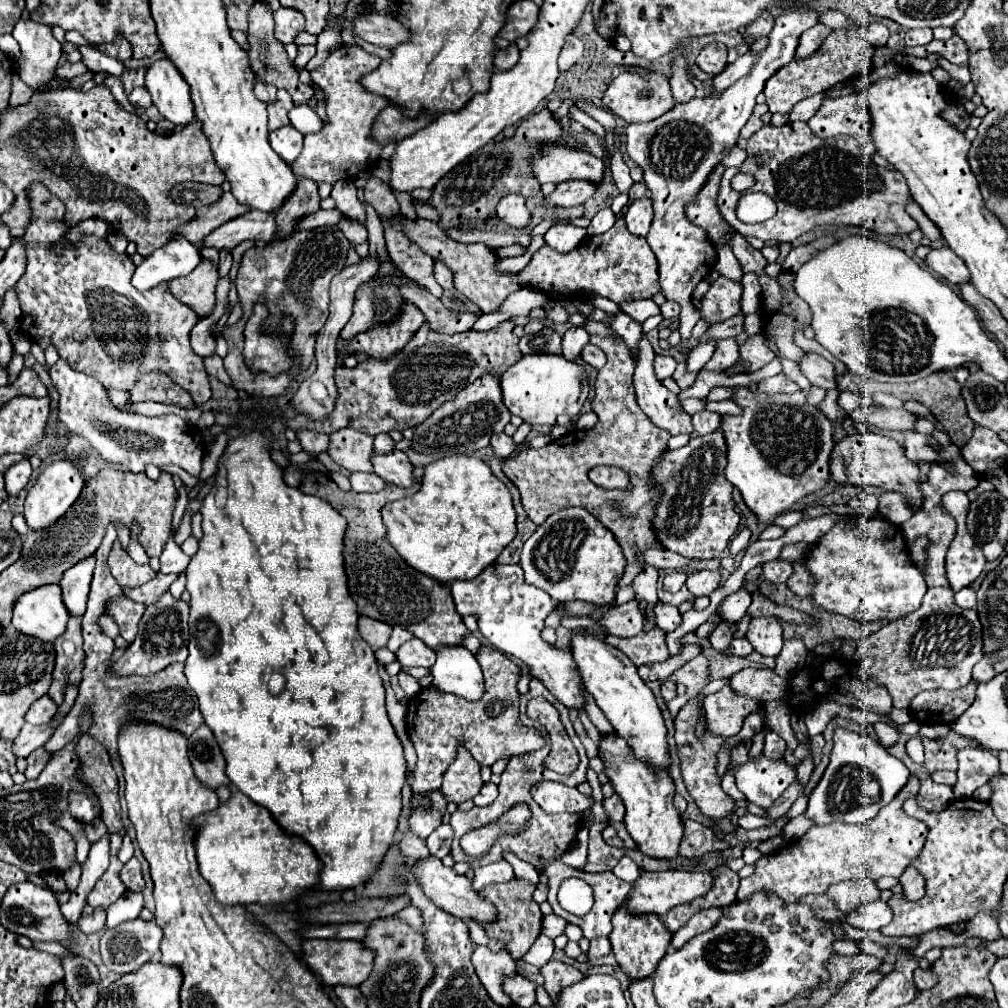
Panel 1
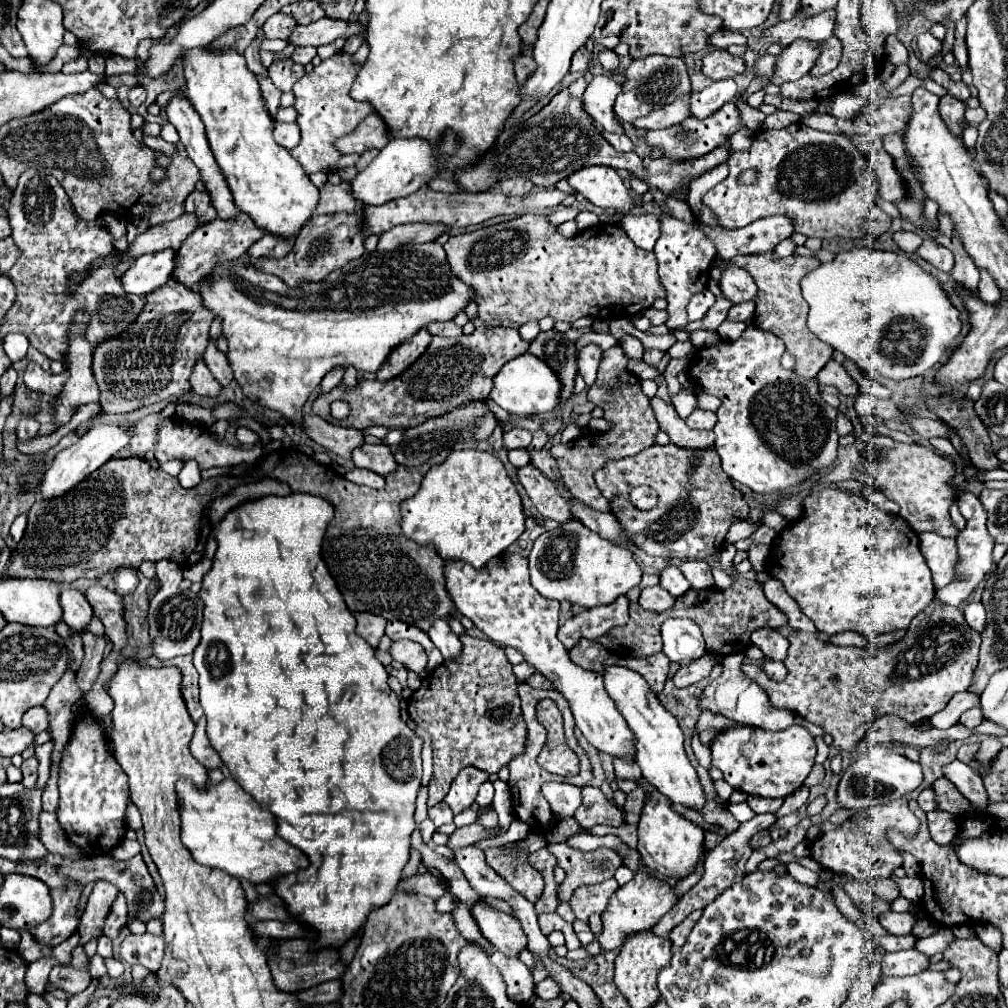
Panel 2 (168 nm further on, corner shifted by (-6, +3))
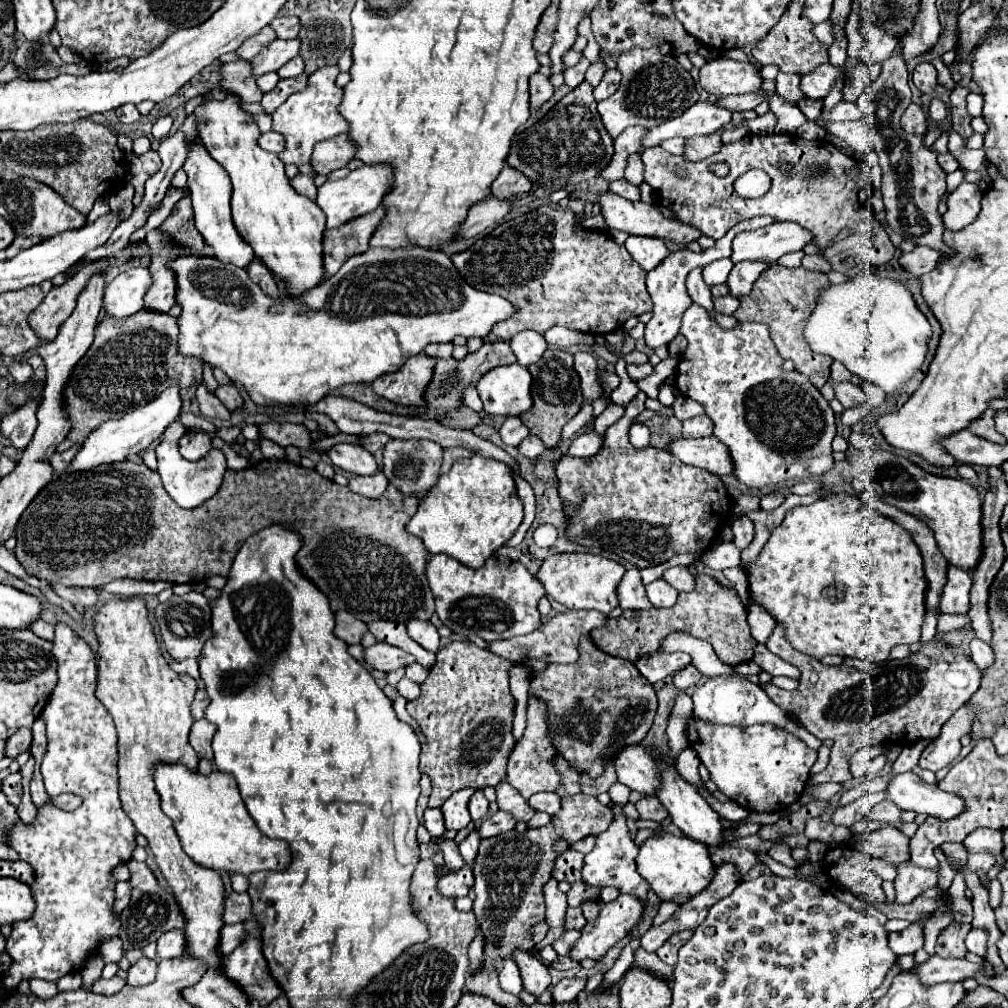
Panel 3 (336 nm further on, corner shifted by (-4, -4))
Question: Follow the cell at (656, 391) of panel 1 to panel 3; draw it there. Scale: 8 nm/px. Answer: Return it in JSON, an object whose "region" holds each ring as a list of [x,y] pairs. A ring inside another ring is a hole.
{"region":[[[709,436],[705,440],[681,438],[681,440],[675,440],[669,450],[681,462],[699,466],[717,476],[733,474],[733,460],[729,460],[729,448],[725,448],[725,444],[721,444],[715,436]]]}

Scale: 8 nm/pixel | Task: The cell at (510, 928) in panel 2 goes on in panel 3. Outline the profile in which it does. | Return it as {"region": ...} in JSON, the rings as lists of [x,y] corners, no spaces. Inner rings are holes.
{"region":[[[513,952],[513,960],[517,962],[523,978],[523,990],[533,996],[541,996],[551,986],[551,976],[545,964],[533,958],[529,952]]]}

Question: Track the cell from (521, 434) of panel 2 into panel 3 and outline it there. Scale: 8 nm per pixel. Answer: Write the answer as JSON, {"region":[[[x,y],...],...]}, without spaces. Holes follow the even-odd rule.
{"region":[[[527,436],[527,438],[521,442],[519,452],[521,452],[523,456],[527,456],[527,458],[537,458],[537,456],[541,456],[541,454],[545,452],[545,446],[543,446],[541,438],[537,438],[537,436]]]}

